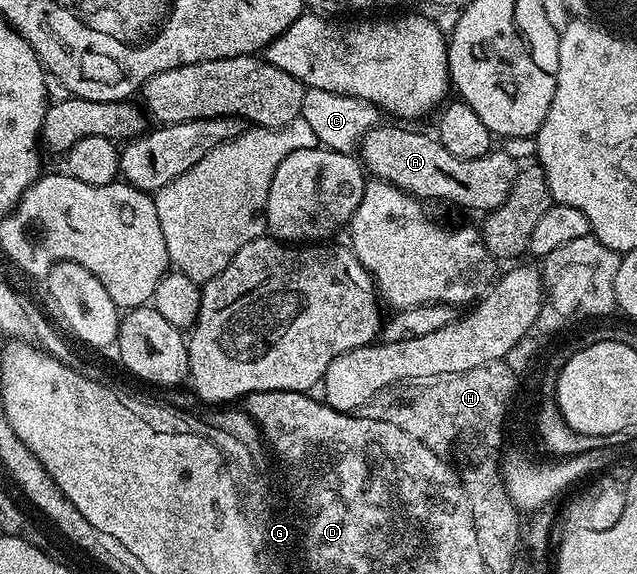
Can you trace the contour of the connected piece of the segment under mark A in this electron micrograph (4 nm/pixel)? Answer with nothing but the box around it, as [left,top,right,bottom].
[360,123,520,211]

